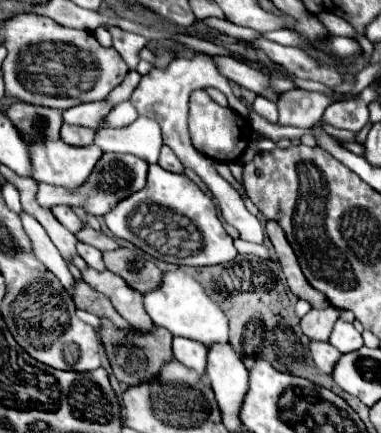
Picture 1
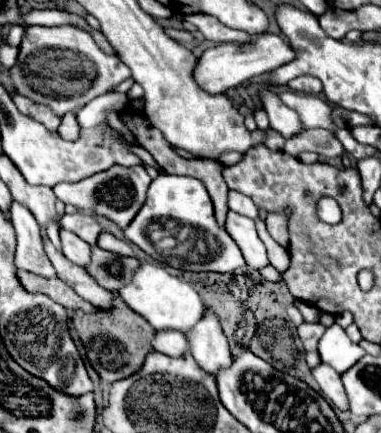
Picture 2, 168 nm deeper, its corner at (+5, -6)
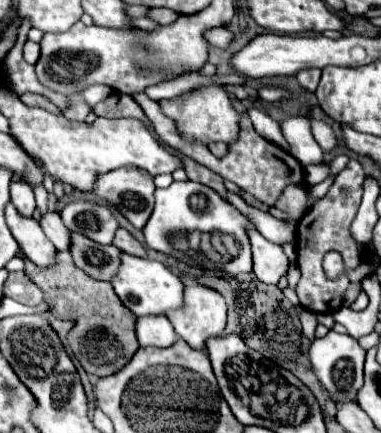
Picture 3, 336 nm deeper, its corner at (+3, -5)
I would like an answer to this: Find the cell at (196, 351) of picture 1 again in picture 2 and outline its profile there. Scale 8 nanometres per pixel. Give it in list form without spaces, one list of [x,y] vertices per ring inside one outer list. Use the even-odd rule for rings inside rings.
[[[158,331],[152,345],[168,357],[182,357],[188,351],[188,339],[180,331]]]

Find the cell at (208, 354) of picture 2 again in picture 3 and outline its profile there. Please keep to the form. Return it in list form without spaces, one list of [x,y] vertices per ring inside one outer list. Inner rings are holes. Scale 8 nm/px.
[[[180,276],[182,284],[184,284],[184,304],[178,310],[168,310],[164,312],[164,316],[172,322],[176,334],[188,342],[192,348],[204,350],[204,342],[212,336],[220,336],[224,334],[224,326],[226,326],[226,302],[222,298],[222,294],[218,294],[212,288],[206,288],[204,284],[200,284],[196,278],[192,276]]]

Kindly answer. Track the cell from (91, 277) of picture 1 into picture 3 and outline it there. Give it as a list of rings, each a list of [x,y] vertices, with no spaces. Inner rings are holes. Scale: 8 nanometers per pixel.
[[[12,202],[6,204],[4,214],[6,214],[6,224],[10,232],[18,242],[18,246],[24,250],[24,254],[38,266],[50,266],[56,254],[56,248],[52,246],[52,242],[48,242],[48,238],[44,238],[40,224],[34,218],[20,216]]]

